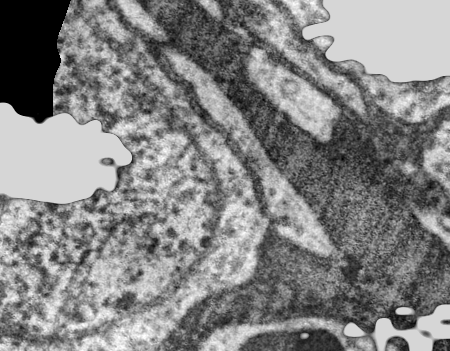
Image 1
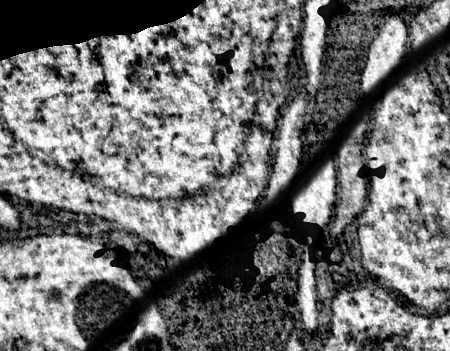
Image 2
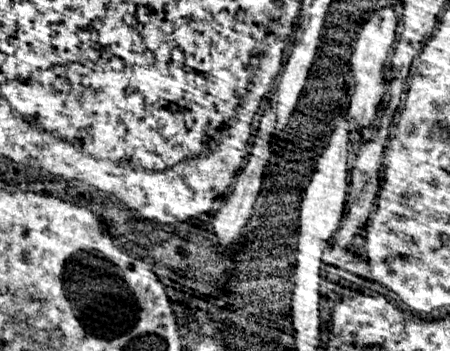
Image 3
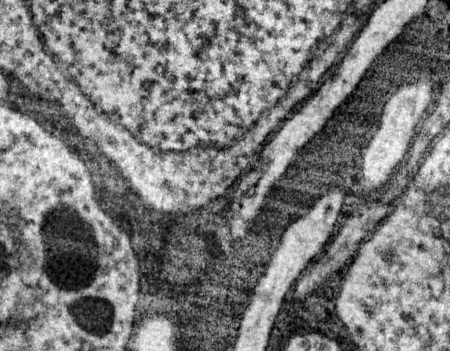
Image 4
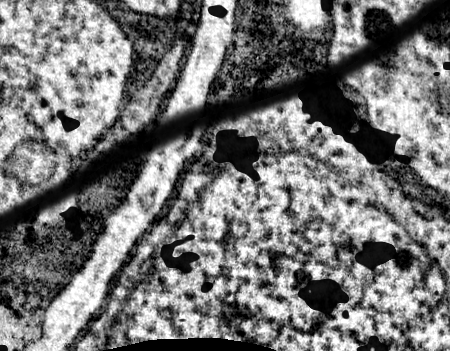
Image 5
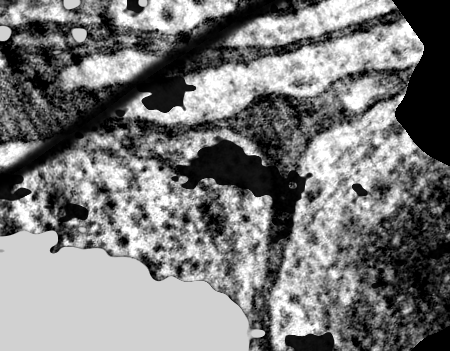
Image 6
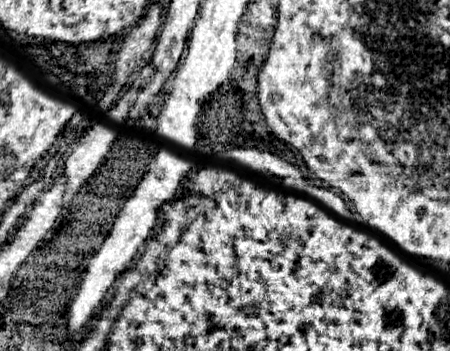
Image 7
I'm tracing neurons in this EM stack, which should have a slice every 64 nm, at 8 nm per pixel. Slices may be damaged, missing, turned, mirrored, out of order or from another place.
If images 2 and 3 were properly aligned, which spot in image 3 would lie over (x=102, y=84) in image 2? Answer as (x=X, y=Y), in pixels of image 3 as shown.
(x=98, y=53)

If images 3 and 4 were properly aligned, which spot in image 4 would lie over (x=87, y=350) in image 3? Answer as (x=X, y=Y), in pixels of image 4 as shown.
(x=38, y=296)

